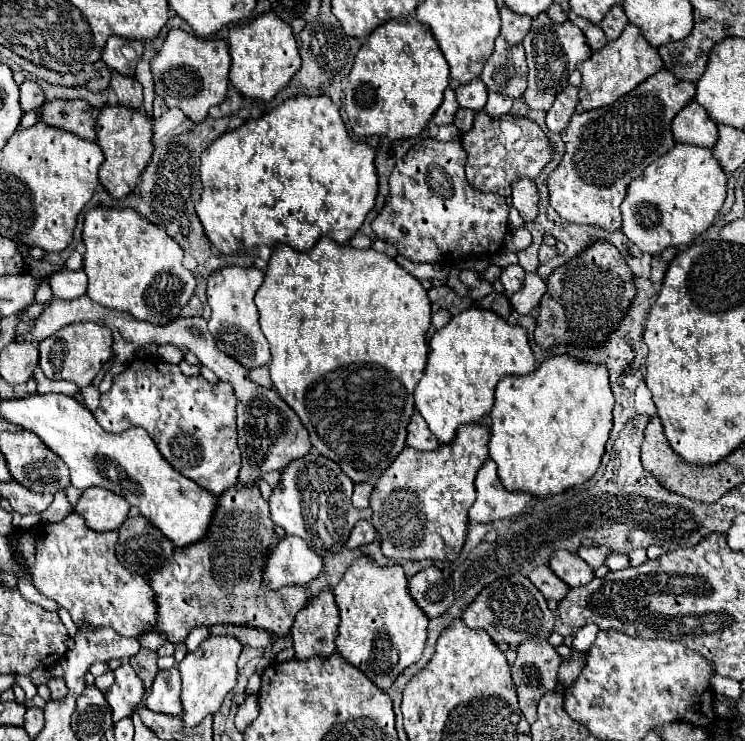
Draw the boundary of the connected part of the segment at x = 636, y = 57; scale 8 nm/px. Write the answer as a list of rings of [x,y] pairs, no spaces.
[[[628,24],[618,40],[608,42],[602,50],[594,52],[586,62],[580,62],[576,68],[582,74],[580,102],[586,110],[594,110],[608,106],[610,102],[616,102],[620,96],[634,90],[640,82],[662,70],[664,64],[658,50],[652,48],[648,42],[644,42],[638,26]]]

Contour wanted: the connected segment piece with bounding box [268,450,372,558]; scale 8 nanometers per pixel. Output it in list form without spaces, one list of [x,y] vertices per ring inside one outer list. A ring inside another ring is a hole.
[[[310,450],[304,458],[294,460],[286,470],[282,470],[282,478],[278,488],[272,490],[270,496],[270,518],[276,526],[284,528],[286,534],[298,536],[306,540],[306,544],[322,558],[328,554],[336,554],[346,546],[346,538],[358,520],[370,520],[370,510],[358,510],[350,502],[352,482],[346,474],[342,474],[336,462],[322,458],[314,450]]]

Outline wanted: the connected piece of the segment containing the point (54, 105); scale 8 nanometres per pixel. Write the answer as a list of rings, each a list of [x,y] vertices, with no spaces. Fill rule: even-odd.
[[[46,100],[38,112],[38,122],[74,132],[86,140],[96,140],[96,120],[86,100]]]

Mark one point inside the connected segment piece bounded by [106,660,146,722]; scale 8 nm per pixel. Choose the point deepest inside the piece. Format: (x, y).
(127, 691)

